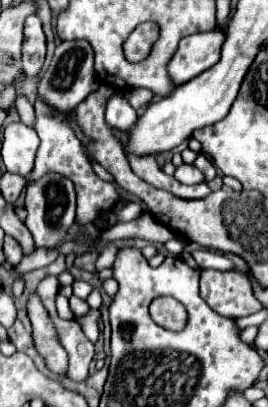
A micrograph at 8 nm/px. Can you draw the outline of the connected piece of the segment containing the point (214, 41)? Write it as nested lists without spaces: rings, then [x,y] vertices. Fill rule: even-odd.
[[[215,28],[201,34],[185,36],[179,42],[175,56],[169,62],[169,74],[175,86],[189,82],[197,74],[205,72],[219,62],[221,44],[225,42],[225,30]]]

